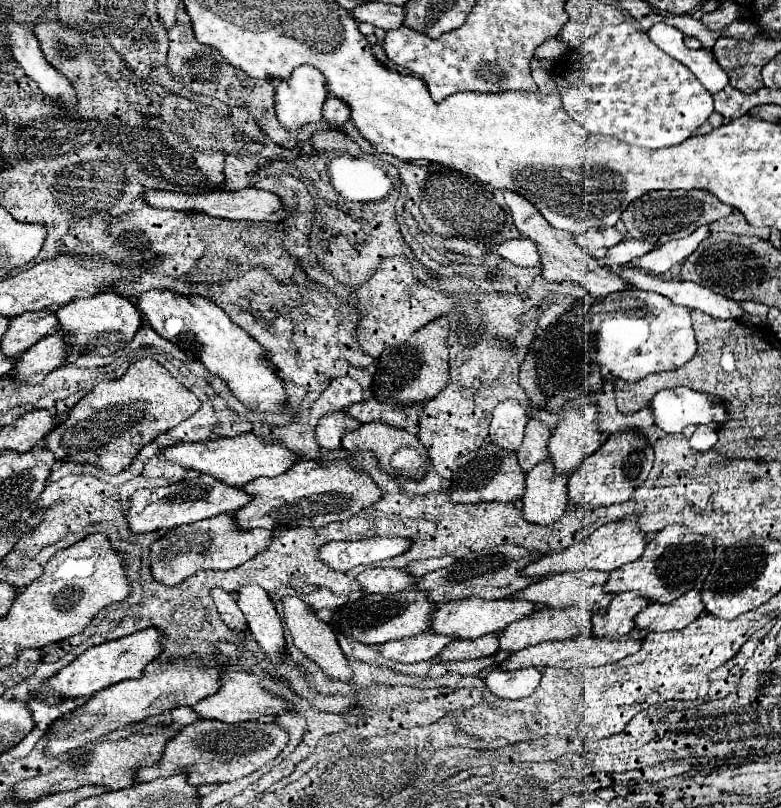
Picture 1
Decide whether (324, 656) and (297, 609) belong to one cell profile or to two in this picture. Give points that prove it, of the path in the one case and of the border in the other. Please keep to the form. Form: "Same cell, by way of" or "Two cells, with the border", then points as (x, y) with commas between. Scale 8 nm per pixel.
Same cell, by way of (303, 635)

